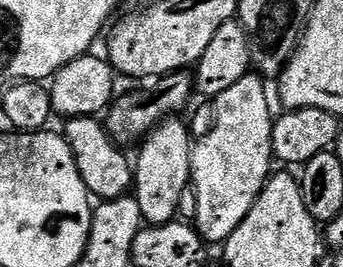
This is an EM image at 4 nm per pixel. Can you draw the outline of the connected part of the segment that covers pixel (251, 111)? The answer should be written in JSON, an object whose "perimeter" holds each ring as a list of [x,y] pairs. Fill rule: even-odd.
{"perimeter":[[[249,71],[229,90],[205,100],[190,121],[194,138],[191,184],[196,197],[192,221],[205,244],[220,245],[228,240],[271,176],[274,113],[270,111],[265,85],[258,73]]]}

